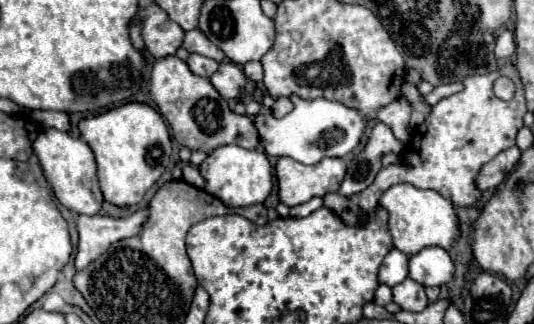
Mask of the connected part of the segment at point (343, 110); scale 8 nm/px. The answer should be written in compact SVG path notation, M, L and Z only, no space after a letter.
M292 96L294 110L282 118L274 118L272 114L264 112L254 118L254 124L260 134L260 142L268 156L290 156L302 164L316 164L322 158L342 158L352 152L368 126L368 120L350 106L342 102L328 100L328 98L314 98L304 100L300 96Z

